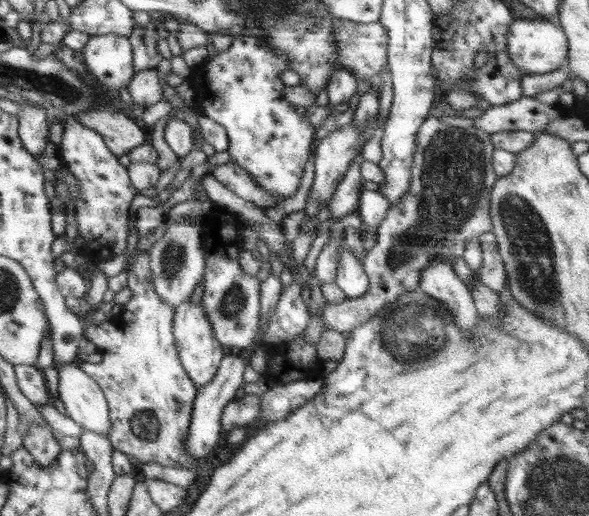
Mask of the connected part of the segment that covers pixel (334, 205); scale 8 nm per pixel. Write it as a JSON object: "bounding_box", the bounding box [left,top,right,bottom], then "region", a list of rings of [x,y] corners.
{"bounding_box":[329,152,363,218],"region":[[[361,152],[355,156],[355,160],[349,164],[347,172],[341,179],[341,182],[336,186],[335,192],[329,199],[329,218],[343,218],[346,214],[356,211],[359,208],[360,194],[363,186],[361,178]]]}

